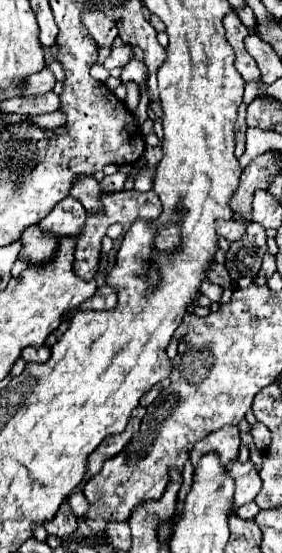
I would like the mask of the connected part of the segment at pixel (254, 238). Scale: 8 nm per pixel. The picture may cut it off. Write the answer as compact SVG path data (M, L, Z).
M250 223L244 237L230 243L224 265L234 281L246 275L252 277L260 271L264 253L266 253L266 233L262 225Z

